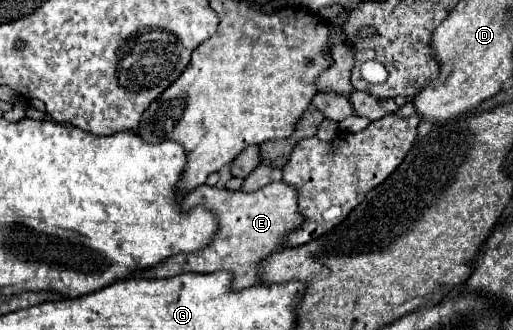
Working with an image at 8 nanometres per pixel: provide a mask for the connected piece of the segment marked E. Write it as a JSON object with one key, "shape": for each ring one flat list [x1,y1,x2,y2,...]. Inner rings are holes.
{"shape":[[271,182,257,192,233,192,233,190,219,190,213,186,199,186,191,194,181,200,181,210,191,210,195,206,205,206,217,218,217,232,213,242,197,252,175,254,161,264,157,264,157,276,177,276,183,272,217,272,227,270,233,274,233,290,249,288,257,282,257,262,263,260,267,254,279,248,279,240,289,230,295,230,301,224,297,212,297,192,283,184]]}

